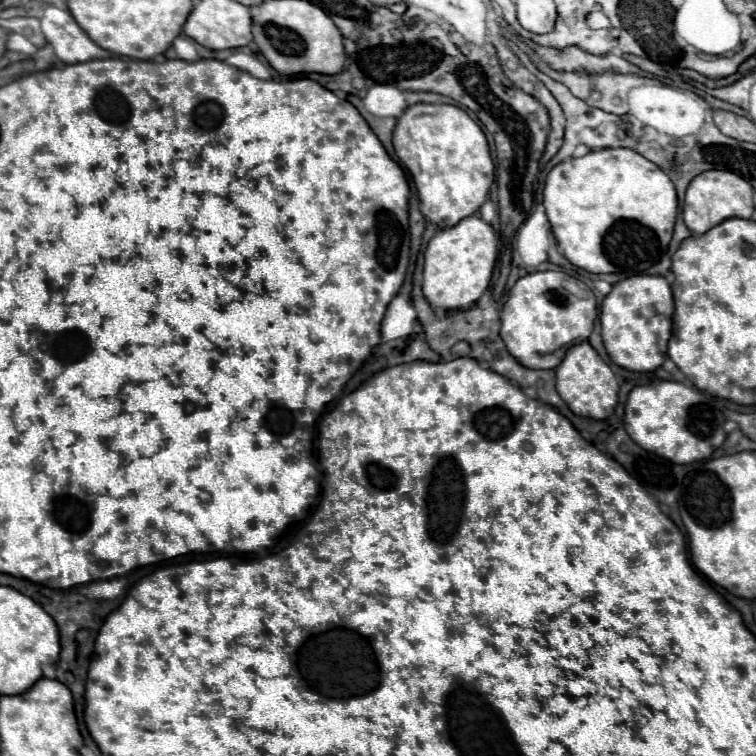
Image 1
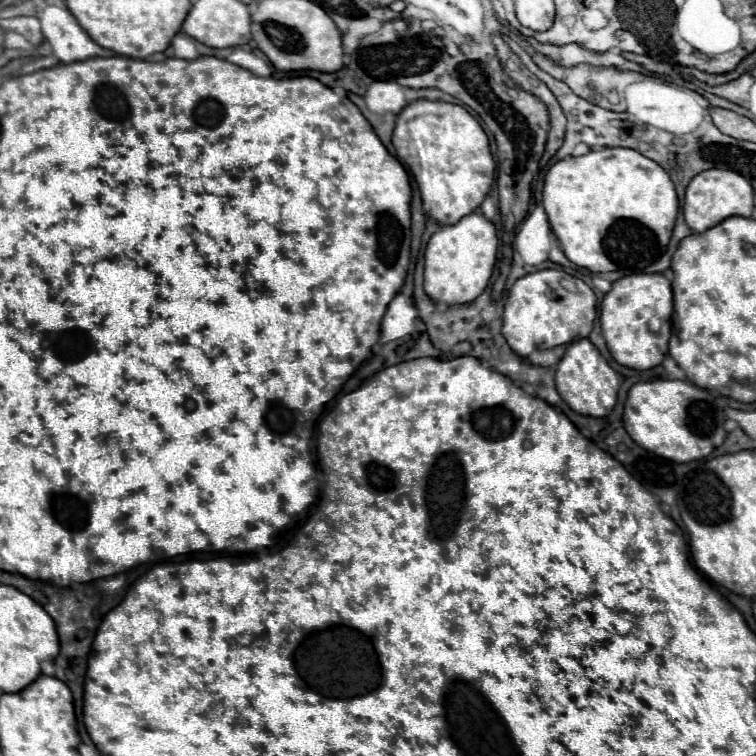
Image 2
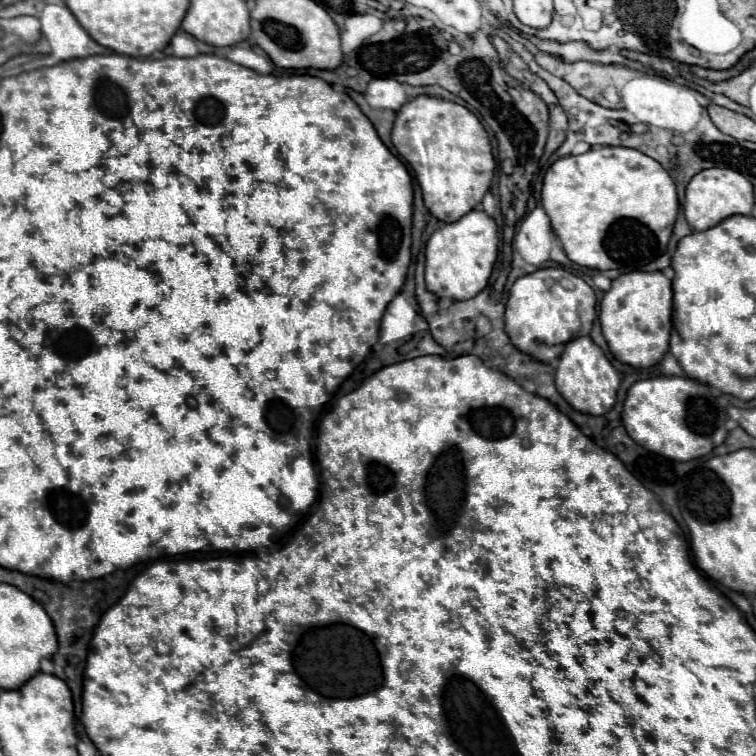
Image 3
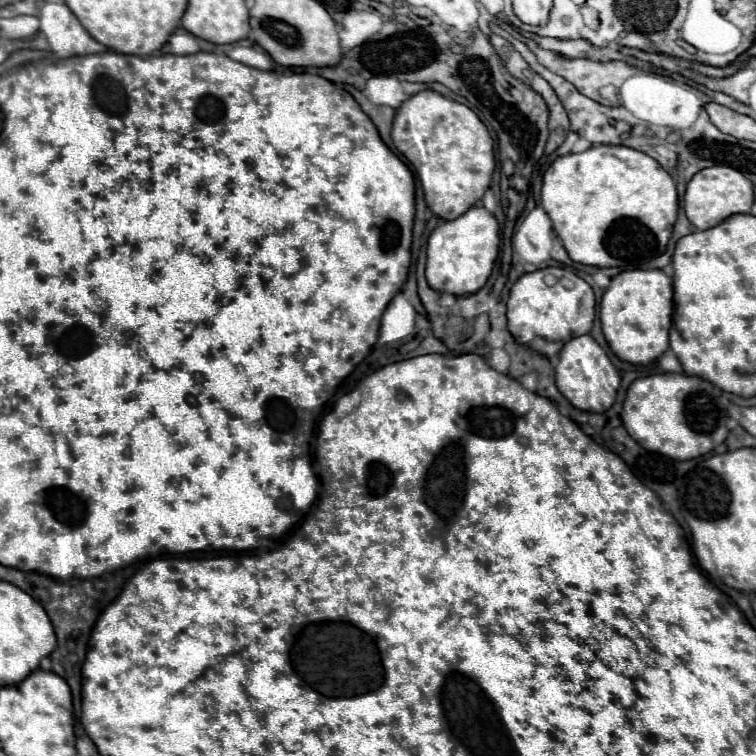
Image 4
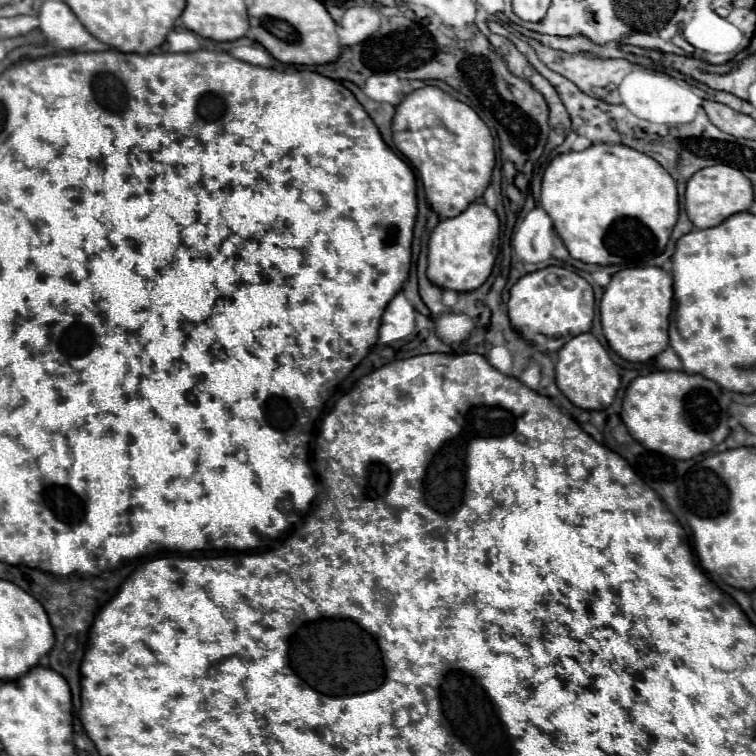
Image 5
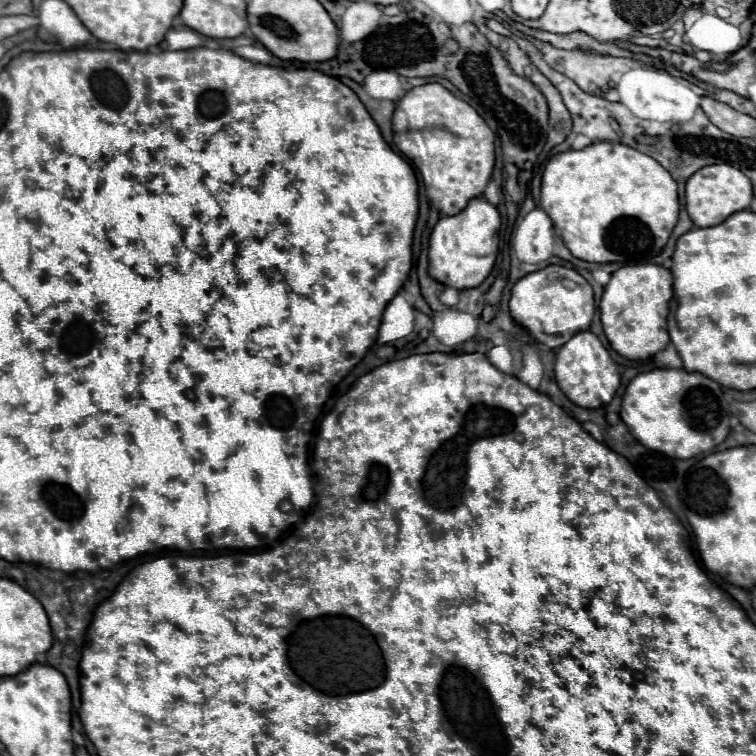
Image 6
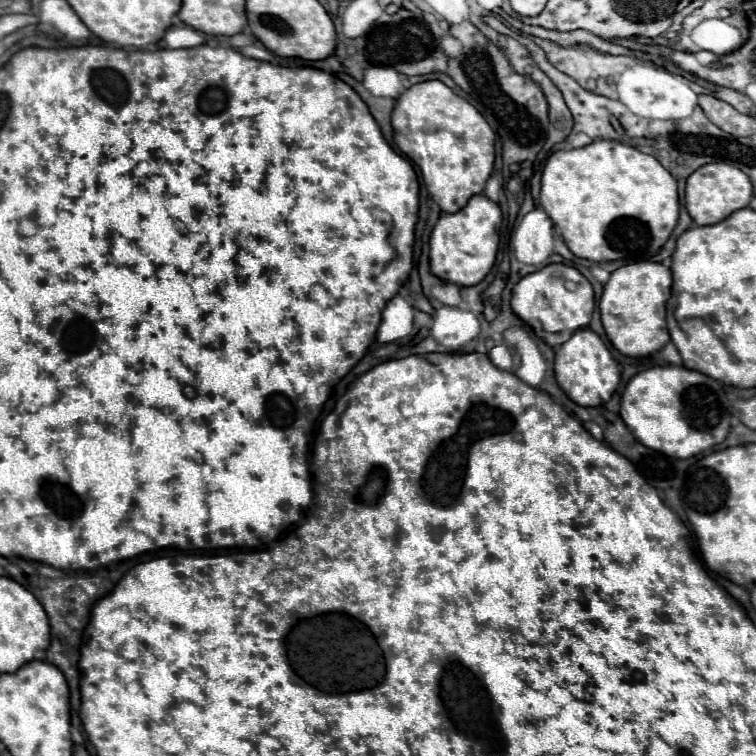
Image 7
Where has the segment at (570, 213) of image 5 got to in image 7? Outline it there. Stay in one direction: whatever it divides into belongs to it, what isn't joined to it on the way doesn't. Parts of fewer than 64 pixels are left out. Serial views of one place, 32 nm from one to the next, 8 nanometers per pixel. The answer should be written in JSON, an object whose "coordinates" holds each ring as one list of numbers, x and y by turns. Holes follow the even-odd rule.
{"coordinates":[[594,140,588,146,554,152,542,170,540,206,552,218,574,256,602,260,650,260,670,238,678,222,678,190,672,174,648,154,618,140]]}

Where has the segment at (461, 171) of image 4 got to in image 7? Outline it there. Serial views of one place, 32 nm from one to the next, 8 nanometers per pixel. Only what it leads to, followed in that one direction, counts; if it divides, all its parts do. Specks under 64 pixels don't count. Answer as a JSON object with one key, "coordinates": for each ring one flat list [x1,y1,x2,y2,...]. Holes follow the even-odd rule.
{"coordinates":[[426,80,404,90,396,98,396,106,392,112,392,128,396,146,420,168,426,188,430,196,438,202,442,212,458,212,458,208,462,208,462,204,466,204,470,196,484,190,494,166,494,130,468,100,458,96,444,82]]}

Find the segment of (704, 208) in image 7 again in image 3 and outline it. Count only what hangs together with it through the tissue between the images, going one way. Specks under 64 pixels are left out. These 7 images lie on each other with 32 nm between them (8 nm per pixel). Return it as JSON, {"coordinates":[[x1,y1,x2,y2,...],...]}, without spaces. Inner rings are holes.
{"coordinates":[[708,168,698,172,686,186,686,220,694,230,708,230,734,214,752,214,754,190,750,180,732,168]]}

